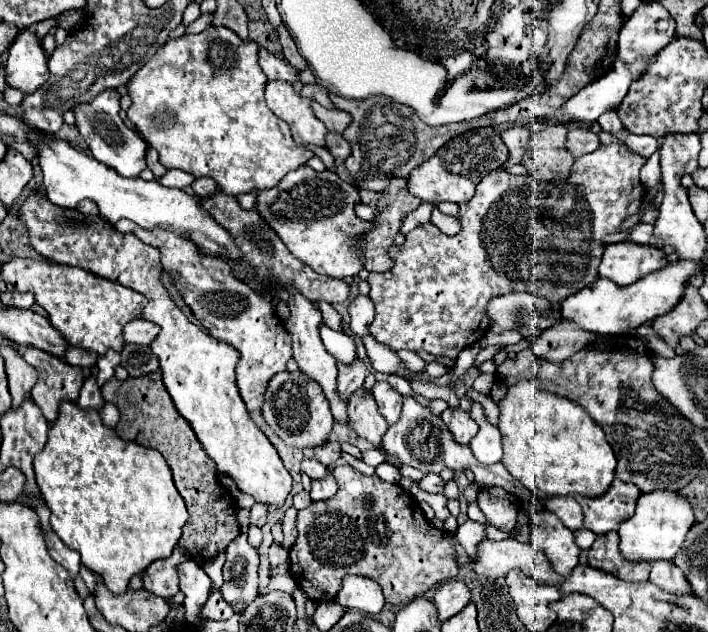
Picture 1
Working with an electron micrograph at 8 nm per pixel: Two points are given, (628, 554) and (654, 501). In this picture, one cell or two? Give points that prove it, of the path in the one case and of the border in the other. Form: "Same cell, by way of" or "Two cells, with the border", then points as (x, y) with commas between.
Same cell, by way of (633, 551), (646, 518)

